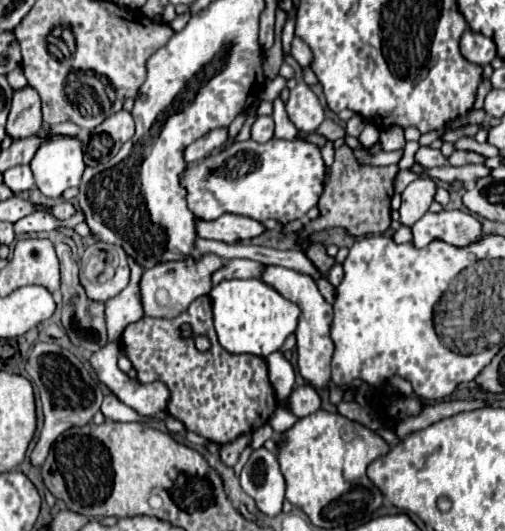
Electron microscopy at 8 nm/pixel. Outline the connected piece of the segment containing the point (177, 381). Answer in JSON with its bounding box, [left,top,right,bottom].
[120,295,278,445]

